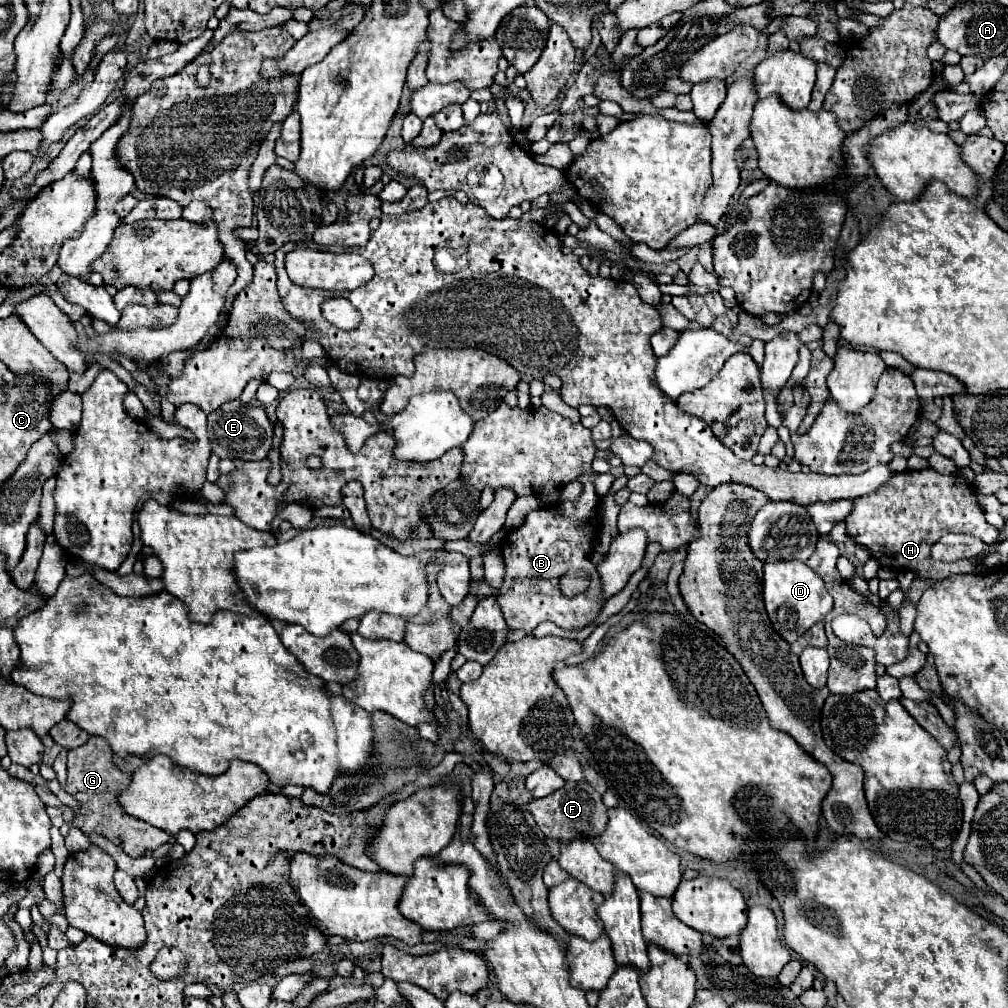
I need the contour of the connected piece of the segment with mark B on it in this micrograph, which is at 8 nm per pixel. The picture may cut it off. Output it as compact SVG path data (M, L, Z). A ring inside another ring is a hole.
M595 471L579 475L583 485L581 495L575 501L561 501L557 505L541 507L525 517L525 523L513 529L501 543L501 555L505 561L505 577L499 587L497 603L505 615L509 629L523 629L531 633L539 623L551 621L567 631L579 631L593 623L601 613L607 597L603 595L603 581L591 563L591 551L601 531L599 503L593 477ZM569 569L585 569L591 575L591 585L583 595L567 599L559 589L559 577Z

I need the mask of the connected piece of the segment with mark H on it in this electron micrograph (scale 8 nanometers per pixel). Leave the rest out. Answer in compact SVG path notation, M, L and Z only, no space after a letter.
M933 467L919 471L905 469L897 473L883 489L855 499L855 509L847 517L847 533L857 543L869 549L871 557L885 569L897 573L913 571L919 579L929 583L941 583L955 573L975 573L983 557L941 563L931 557L931 547L947 533L973 533L981 537L989 549L995 549L999 541L999 529L985 521L985 513L977 503L975 487L963 475L943 475Z

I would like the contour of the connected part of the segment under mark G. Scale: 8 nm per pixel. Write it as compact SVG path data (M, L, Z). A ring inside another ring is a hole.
M93 735L85 745L69 751L69 761L67 761L69 777L67 777L65 791L71 793L81 803L81 809L77 811L77 817L71 823L65 823L61 827L61 833L67 835L69 827L75 825L81 831L101 833L109 841L119 845L129 857L139 857L143 851L153 851L153 849L161 847L163 843L167 843L169 835L165 831L145 823L145 821L139 821L135 817L127 817L127 813L123 813L121 805L117 803L117 795L119 795L119 789L123 789L129 783L131 775L119 771L113 765L111 755L113 753L111 753L109 743L97 735Z

